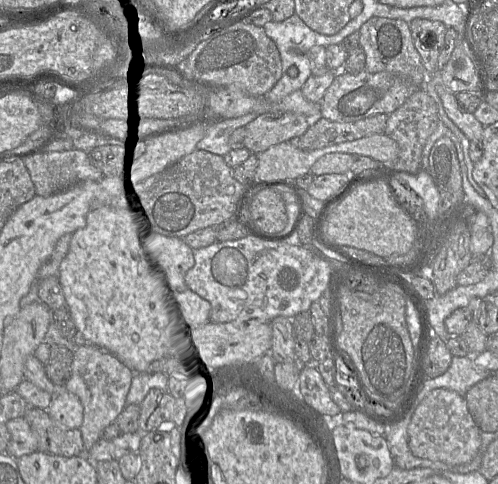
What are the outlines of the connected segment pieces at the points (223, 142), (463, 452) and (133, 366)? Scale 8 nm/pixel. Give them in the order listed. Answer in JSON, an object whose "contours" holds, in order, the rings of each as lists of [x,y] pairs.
{"contours":[[[[248,113],[246,115],[229,118],[225,121],[207,127],[206,134],[197,144],[197,149],[224,156],[232,149],[229,144],[230,135],[239,127],[245,127],[258,115]]],[[[445,388],[432,390],[415,407],[407,433],[408,446],[415,457],[447,465],[469,463],[481,446],[481,430],[469,413],[465,398]]],[[[105,205],[90,211],[86,217],[86,225],[72,234],[68,252],[59,266],[58,280],[79,338],[85,344],[92,344],[110,352],[134,373],[145,373],[153,361],[170,355],[170,345],[179,334],[209,322],[211,304],[185,284],[185,275],[194,264],[193,249],[184,242],[183,238],[164,236],[151,231],[128,207],[114,209]]]]}

